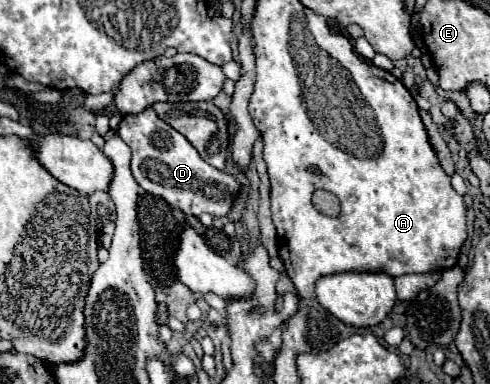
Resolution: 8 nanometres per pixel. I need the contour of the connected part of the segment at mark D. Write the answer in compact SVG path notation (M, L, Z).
M153 108L123 116L119 136L133 152L131 172L143 190L163 198L173 208L179 208L183 214L191 214L195 218L199 218L203 212L211 214L213 218L225 218L231 212L241 190L239 180L207 164L183 134L157 118Z

